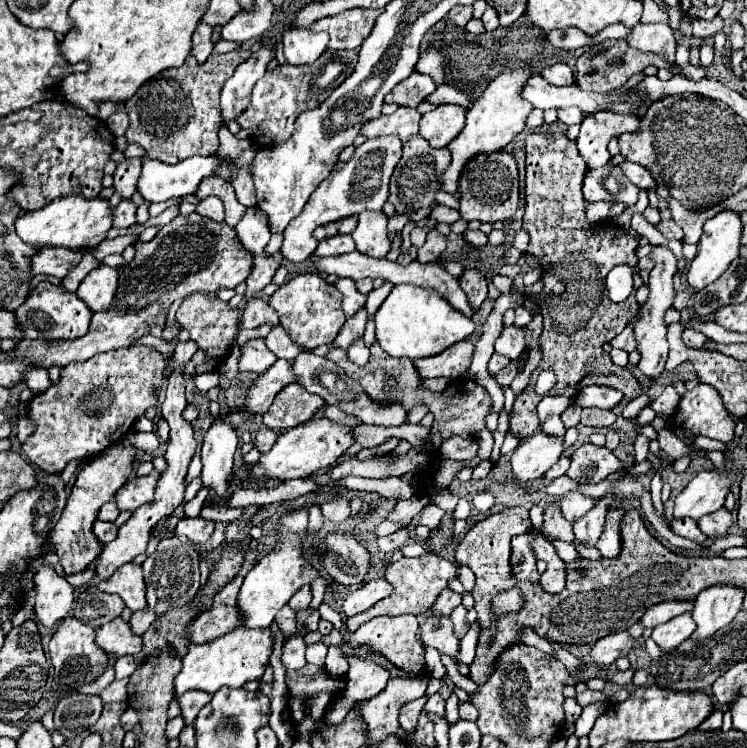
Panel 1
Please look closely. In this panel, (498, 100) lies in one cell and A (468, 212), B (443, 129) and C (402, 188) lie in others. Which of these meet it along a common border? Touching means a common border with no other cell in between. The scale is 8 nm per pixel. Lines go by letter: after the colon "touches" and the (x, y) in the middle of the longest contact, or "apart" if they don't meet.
A: touches (469, 161)
B: touches (460, 131)
C: touches (446, 167)

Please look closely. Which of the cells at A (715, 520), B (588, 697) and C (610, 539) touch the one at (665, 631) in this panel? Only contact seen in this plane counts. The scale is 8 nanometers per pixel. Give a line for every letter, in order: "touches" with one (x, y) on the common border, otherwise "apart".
A: apart
B: apart
C: apart

